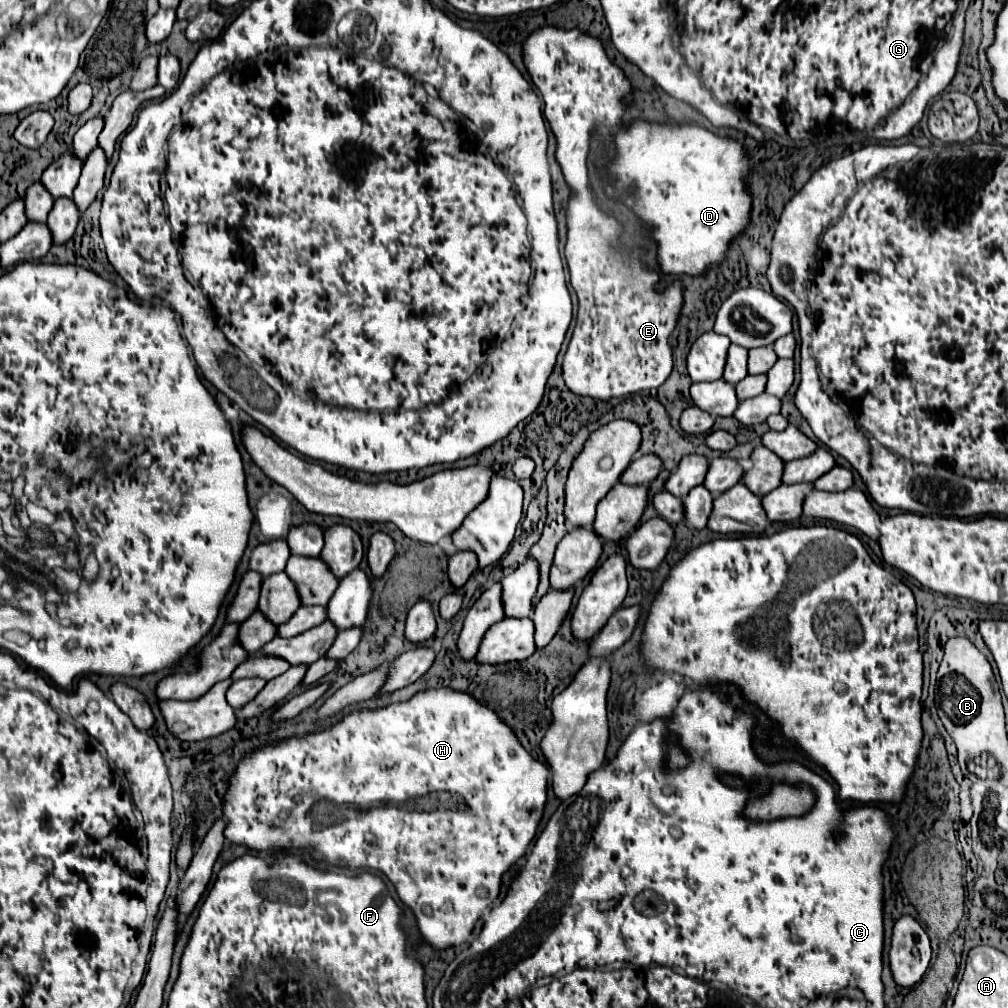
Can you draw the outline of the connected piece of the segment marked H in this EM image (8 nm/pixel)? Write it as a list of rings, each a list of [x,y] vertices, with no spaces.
[[[434,688],[434,690],[420,692],[402,704],[392,704],[392,706],[384,706],[378,710],[350,712],[340,722],[336,722],[328,728],[320,728],[314,734],[294,736],[294,738],[278,742],[274,746],[264,746],[264,748],[252,752],[250,756],[246,756],[238,764],[236,774],[230,778],[230,788],[224,796],[224,820],[226,820],[224,836],[234,844],[242,844],[242,846],[262,852],[262,854],[274,852],[274,850],[278,852],[278,850],[310,846],[314,850],[316,860],[384,872],[394,882],[400,900],[404,900],[404,904],[408,908],[412,908],[412,912],[416,914],[422,938],[428,944],[432,944],[434,948],[442,950],[446,946],[466,942],[476,920],[498,898],[502,874],[520,856],[524,856],[530,840],[536,834],[536,828],[538,828],[538,822],[542,818],[544,804],[546,804],[546,792],[548,792],[548,766],[534,760],[520,746],[512,728],[508,728],[504,722],[500,722],[500,718],[496,716],[494,710],[482,706],[466,692],[458,692],[452,688]]]

